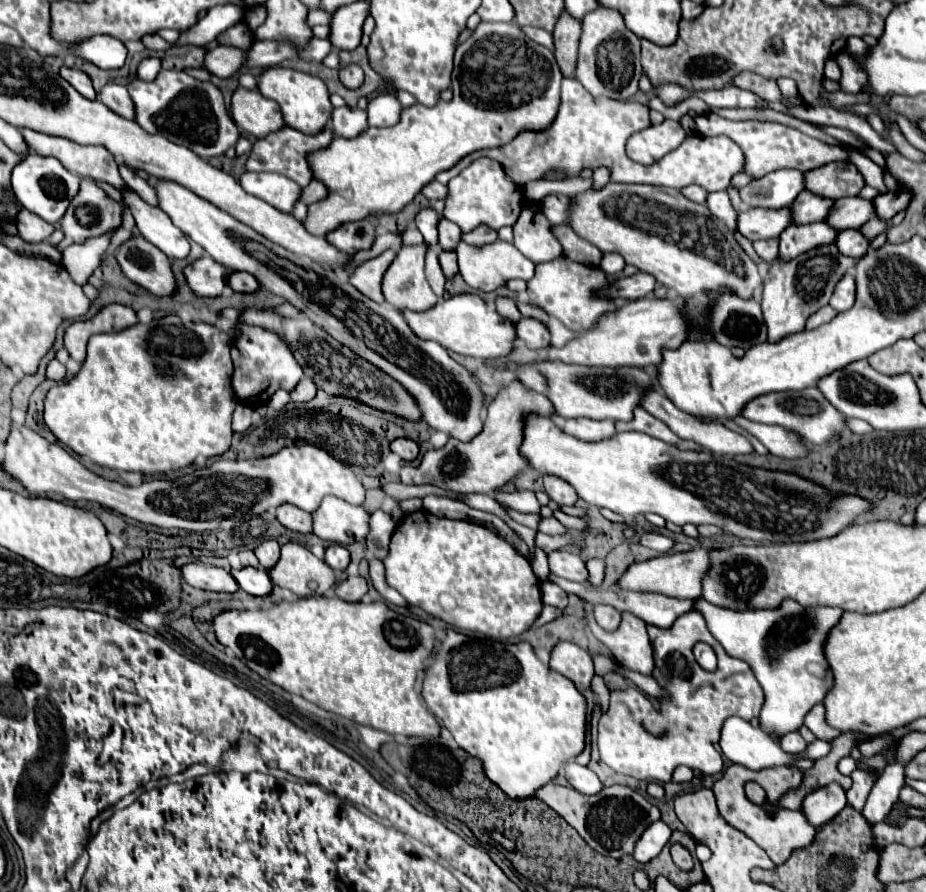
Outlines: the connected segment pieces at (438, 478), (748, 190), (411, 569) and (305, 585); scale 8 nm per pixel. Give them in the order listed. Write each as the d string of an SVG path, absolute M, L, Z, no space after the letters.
M513 382L497 392L493 402L487 406L489 414L483 422L481 434L477 434L471 442L449 440L445 448L429 450L423 454L423 460L417 467L403 466L401 482L407 485L433 484L451 492L469 492L469 488L485 488L481 492L495 492L513 480L521 470L529 464L519 454L521 434L523 434L523 416L527 412L537 412L545 416L553 416L553 406L543 394L527 390L519 382Z
M777 170L741 188L741 198L751 208L781 208L793 204L797 194L805 190L805 174L801 170Z
M427 510L407 514L391 536L383 566L387 584L411 606L419 606L457 630L511 638L525 632L541 614L541 582L527 558L475 522L437 518Z
M295 542L281 546L281 560L269 570L269 576L275 586L293 590L301 598L323 596L335 584L333 570Z

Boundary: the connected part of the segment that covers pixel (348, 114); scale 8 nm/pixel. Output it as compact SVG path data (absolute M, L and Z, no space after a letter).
M349 106L335 108L331 122L339 136L353 138L367 128L367 112L361 110L359 106L357 108L349 108Z

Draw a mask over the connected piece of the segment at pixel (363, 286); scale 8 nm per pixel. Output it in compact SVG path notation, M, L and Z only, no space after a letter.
M385 250L383 254L379 254L377 258L365 260L363 264L359 264L353 274L349 276L349 282L367 298L371 298L373 302L385 302L383 292L381 292L381 280L385 270L389 268L389 264L393 262L395 252L393 250Z

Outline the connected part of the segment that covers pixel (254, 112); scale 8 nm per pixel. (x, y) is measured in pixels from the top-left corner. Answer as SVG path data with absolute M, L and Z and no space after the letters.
M239 88L231 100L231 116L239 128L257 138L265 138L285 126L277 102L257 90Z

